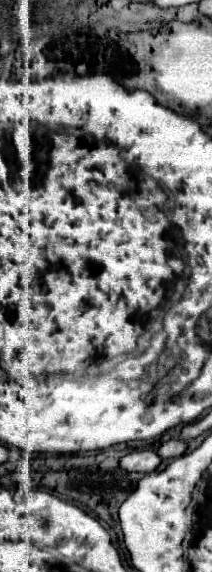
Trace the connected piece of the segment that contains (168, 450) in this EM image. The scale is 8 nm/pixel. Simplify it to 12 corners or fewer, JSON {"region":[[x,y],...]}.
{"region":[[172,438],[158,448],[162,458],[182,456],[188,448],[184,440]]}

